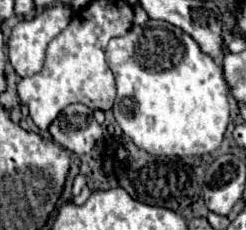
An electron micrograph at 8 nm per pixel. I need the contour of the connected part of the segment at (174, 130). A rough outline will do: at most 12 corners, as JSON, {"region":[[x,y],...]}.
{"region":[[149,19],[109,41],[115,121],[151,155],[205,155],[223,69]]}

